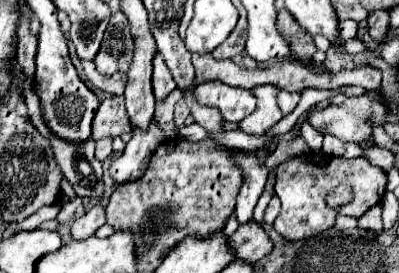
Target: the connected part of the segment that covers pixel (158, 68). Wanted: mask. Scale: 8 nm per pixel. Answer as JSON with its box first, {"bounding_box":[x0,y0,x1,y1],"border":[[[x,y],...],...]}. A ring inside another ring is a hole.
{"bounding_box":[152,52,176,102],"border":[[[156,52],[154,56],[154,74],[152,74],[152,88],[154,88],[154,96],[156,96],[156,102],[162,102],[174,88],[176,88],[176,82],[172,80],[172,74],[168,72],[162,56]]]}

